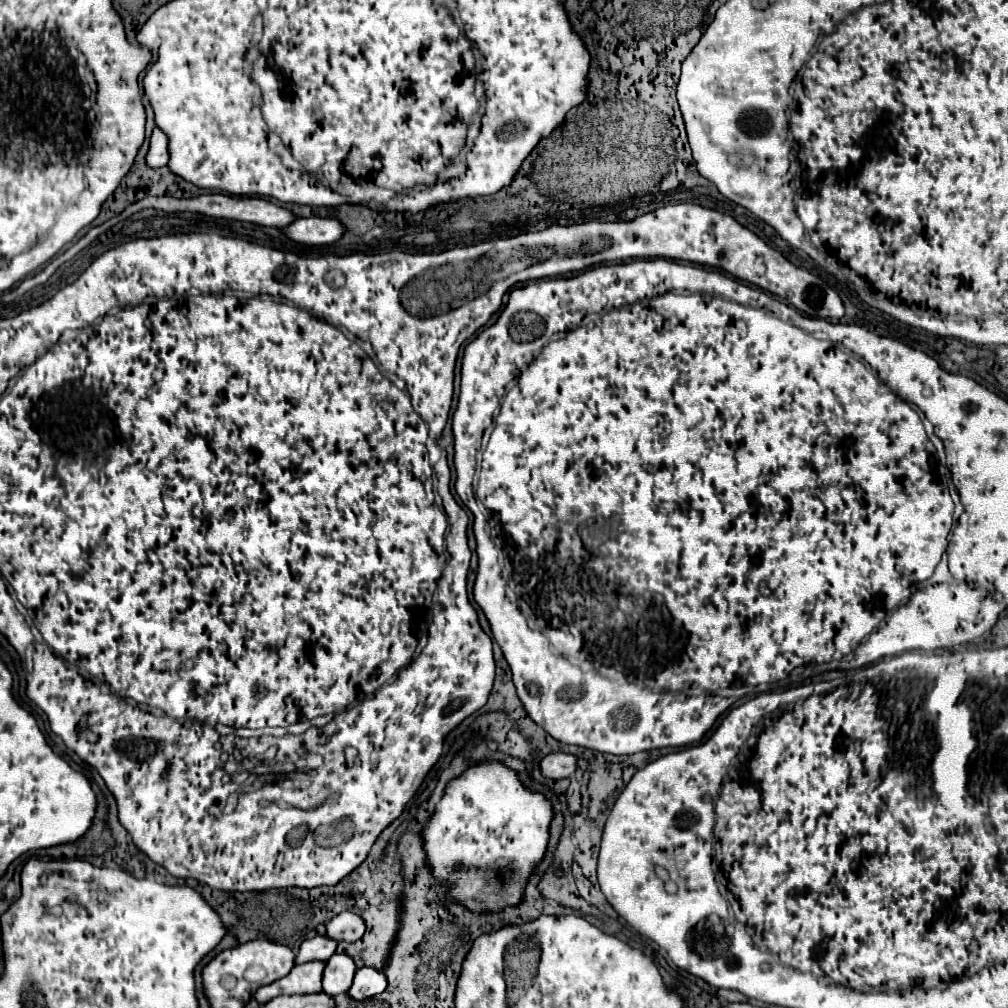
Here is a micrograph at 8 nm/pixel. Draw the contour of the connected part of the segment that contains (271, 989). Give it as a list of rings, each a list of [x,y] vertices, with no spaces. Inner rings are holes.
[[[310,961],[296,965],[284,979],[278,979],[268,987],[260,987],[260,991],[256,991],[254,997],[260,1005],[266,1005],[278,995],[306,995],[306,993],[322,991],[324,969],[326,969],[326,961]]]

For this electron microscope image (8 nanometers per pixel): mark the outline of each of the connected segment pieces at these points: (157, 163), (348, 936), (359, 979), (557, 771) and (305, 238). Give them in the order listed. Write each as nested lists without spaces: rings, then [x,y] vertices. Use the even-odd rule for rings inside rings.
[[[154,129],[152,133],[152,139],[150,139],[150,151],[148,151],[148,157],[146,157],[146,163],[150,167],[164,167],[168,165],[168,159],[170,159],[170,153],[168,153],[168,137],[162,129]]]
[[[350,911],[340,913],[326,923],[326,933],[336,941],[358,941],[364,935],[364,931],[366,931],[364,919]]]
[[[362,967],[356,971],[356,979],[348,993],[360,1001],[360,999],[380,995],[386,987],[388,987],[388,979],[382,971],[374,969],[374,967]]]
[[[552,753],[546,755],[540,763],[540,771],[544,777],[548,779],[564,779],[570,777],[576,769],[576,757],[574,755],[566,755],[566,753]]]
[[[300,217],[284,233],[304,245],[330,245],[346,235],[346,225],[334,217]]]

